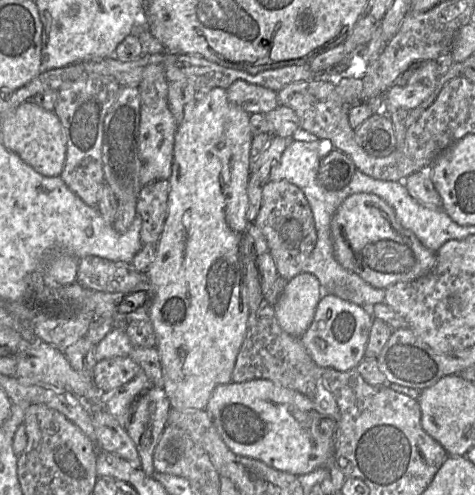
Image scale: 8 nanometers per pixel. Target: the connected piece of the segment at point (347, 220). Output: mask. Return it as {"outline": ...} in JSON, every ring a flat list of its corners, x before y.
{"outline":[[370,193,348,196,331,221,334,256,345,269,359,275,372,287,386,289,429,273,436,263,436,252,426,248,410,230,397,220,393,208]]}

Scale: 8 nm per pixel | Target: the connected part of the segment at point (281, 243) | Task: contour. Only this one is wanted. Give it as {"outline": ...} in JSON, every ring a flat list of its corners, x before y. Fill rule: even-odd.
{"outline":[[287,180,266,182,261,209,254,223,268,241,279,275,291,280,303,272,318,236,312,209,301,188]]}

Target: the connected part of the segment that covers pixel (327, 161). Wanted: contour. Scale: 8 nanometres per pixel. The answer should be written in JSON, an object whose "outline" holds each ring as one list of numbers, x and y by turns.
{"outline":[[334,148,321,159,317,179,326,190,338,191,349,184,356,169,348,155]]}

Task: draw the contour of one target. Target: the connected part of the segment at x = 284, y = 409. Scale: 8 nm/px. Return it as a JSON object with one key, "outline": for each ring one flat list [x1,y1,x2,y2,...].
{"outline":[[255,379,218,385,212,392,206,411,233,453,260,460,276,470,296,476,304,475,324,466,333,456,334,440,331,443,330,435,325,436,320,430,319,424,323,416,315,409,313,400,271,380]]}

